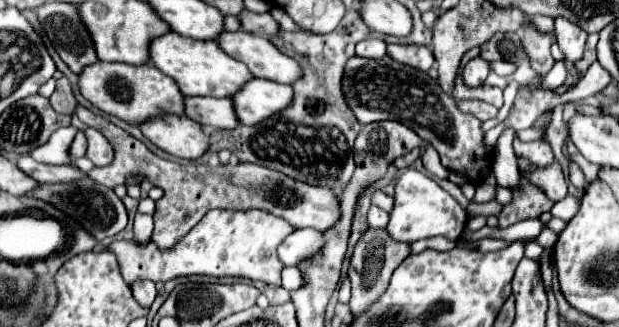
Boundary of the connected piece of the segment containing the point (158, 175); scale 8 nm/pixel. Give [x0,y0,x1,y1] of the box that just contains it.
[74,105,340,249]

